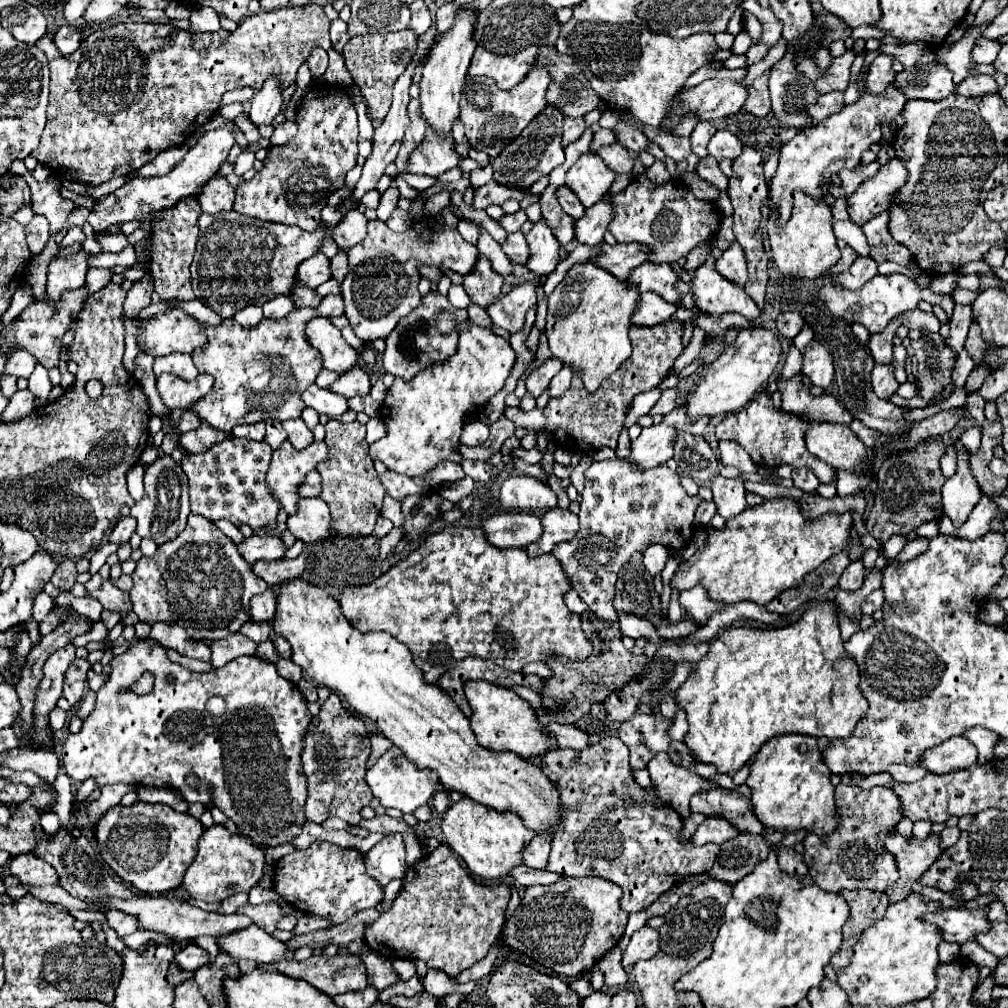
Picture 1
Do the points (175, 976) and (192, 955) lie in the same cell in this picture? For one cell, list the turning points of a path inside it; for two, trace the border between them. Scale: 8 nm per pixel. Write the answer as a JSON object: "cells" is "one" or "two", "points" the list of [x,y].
{"cells":"two","points":[[175,961],[181,968],[184,968],[186,971],[194,972]]}

